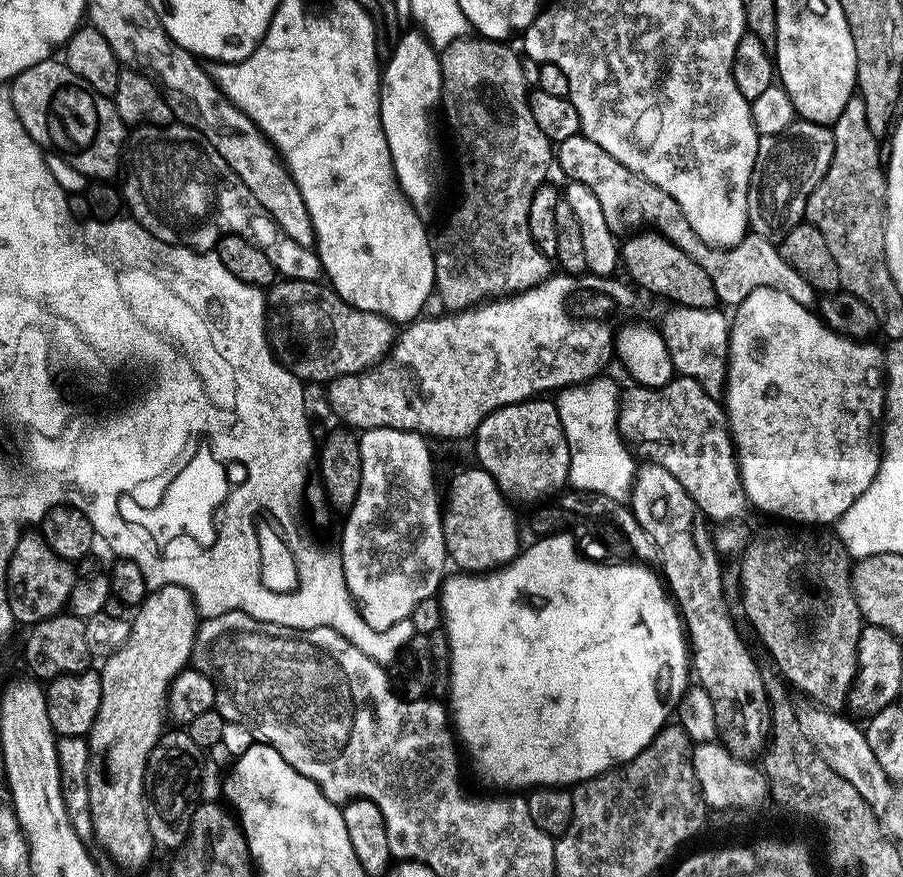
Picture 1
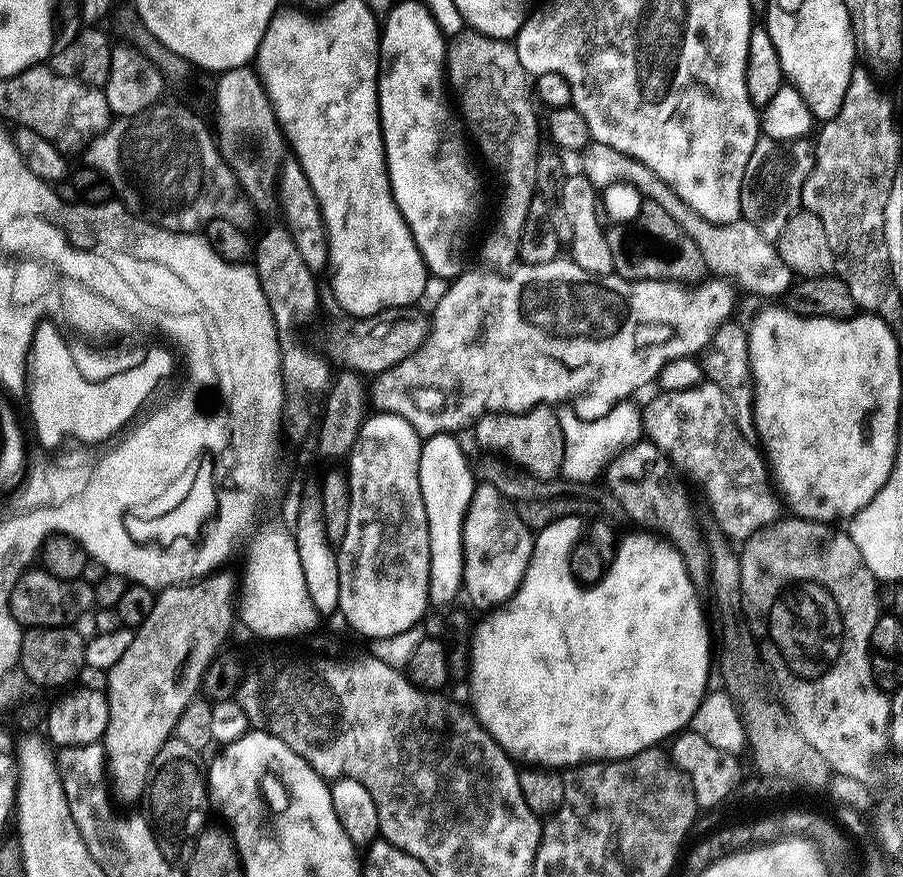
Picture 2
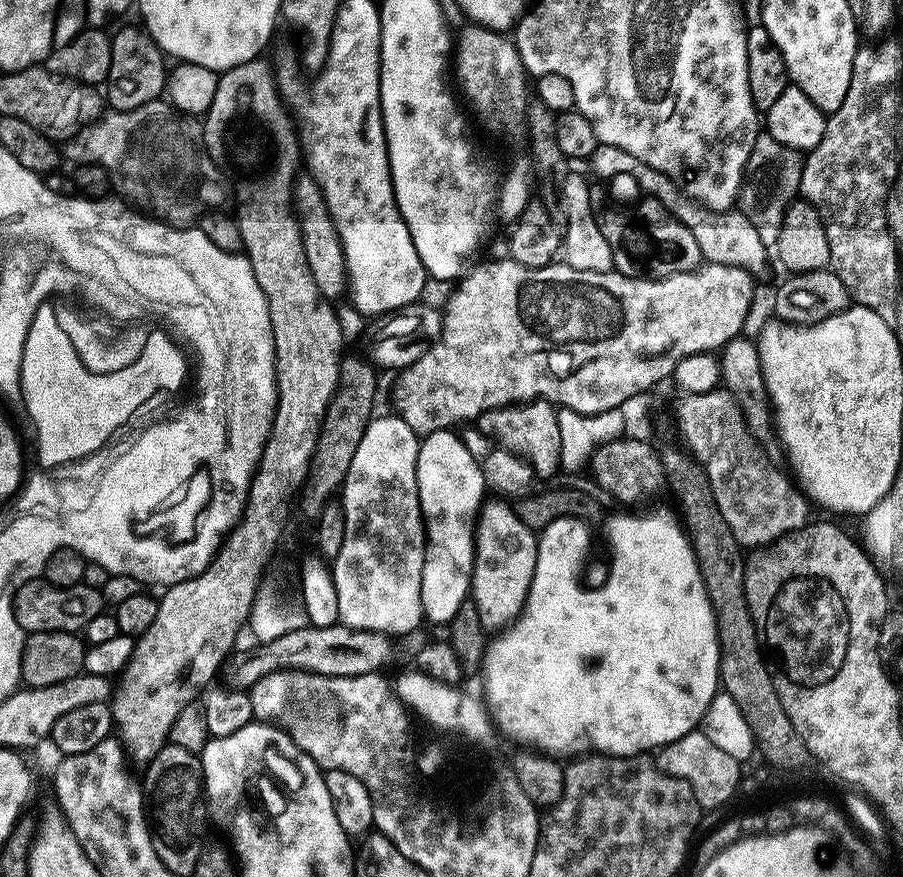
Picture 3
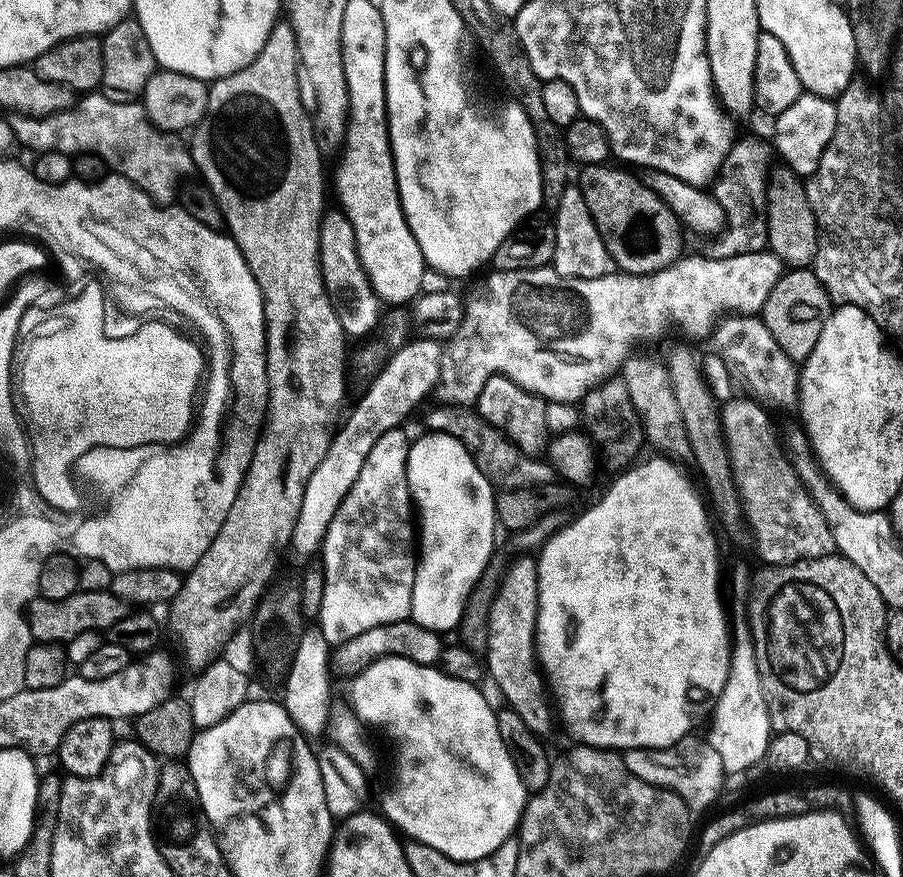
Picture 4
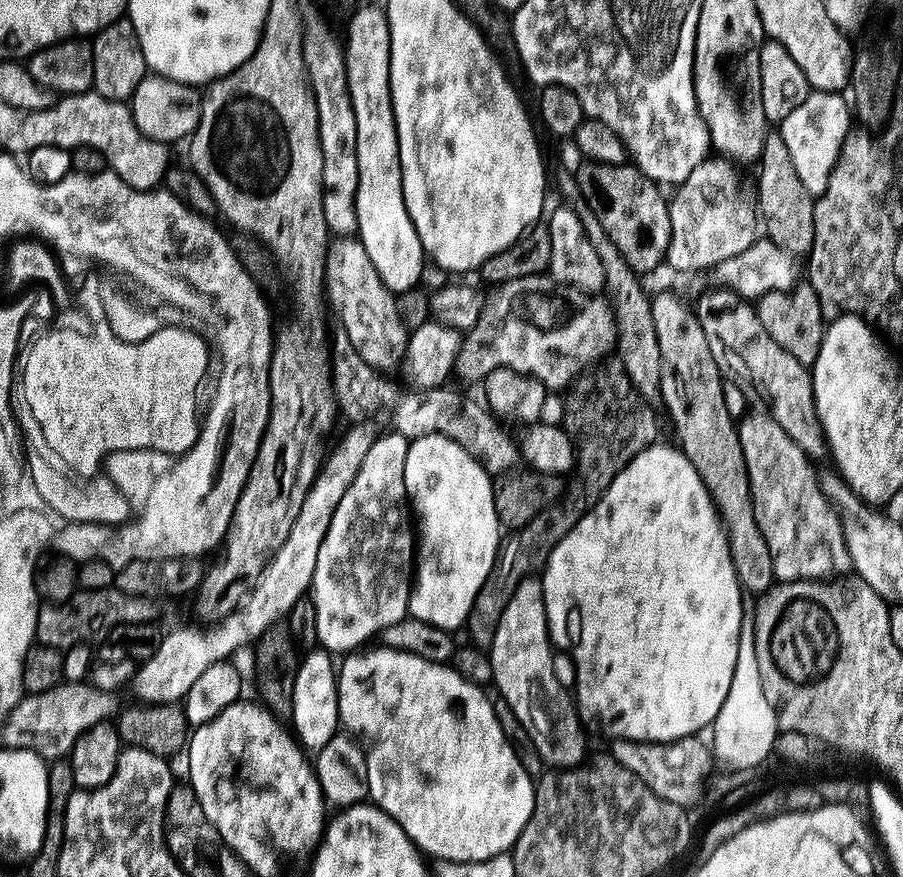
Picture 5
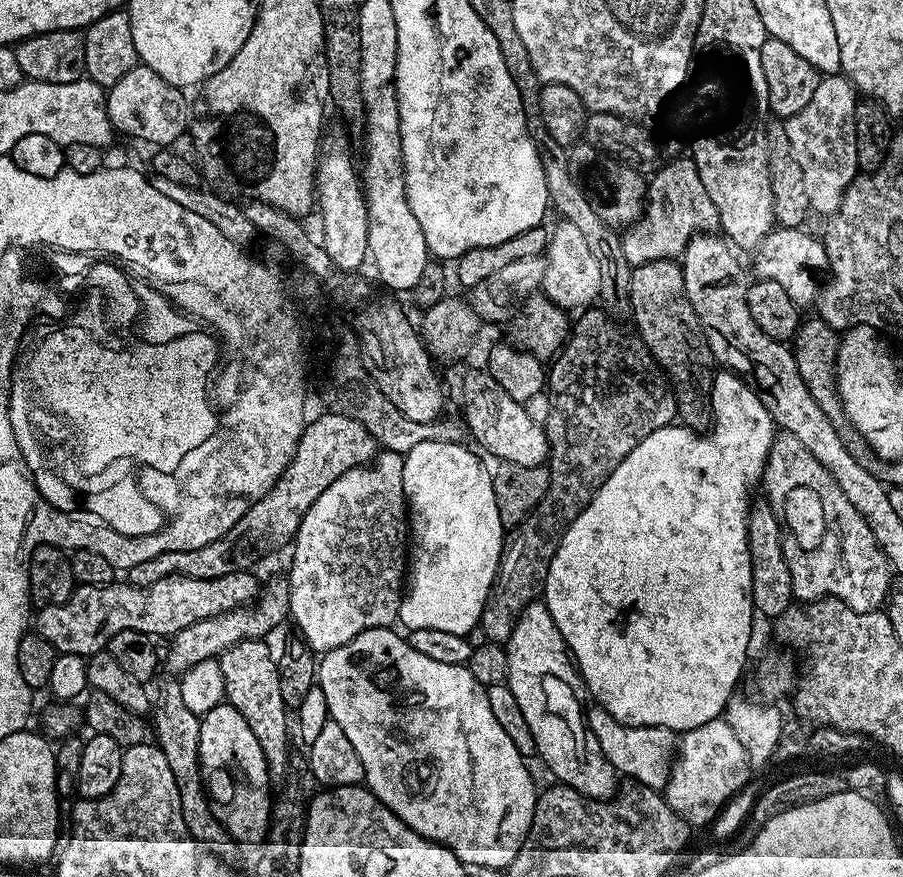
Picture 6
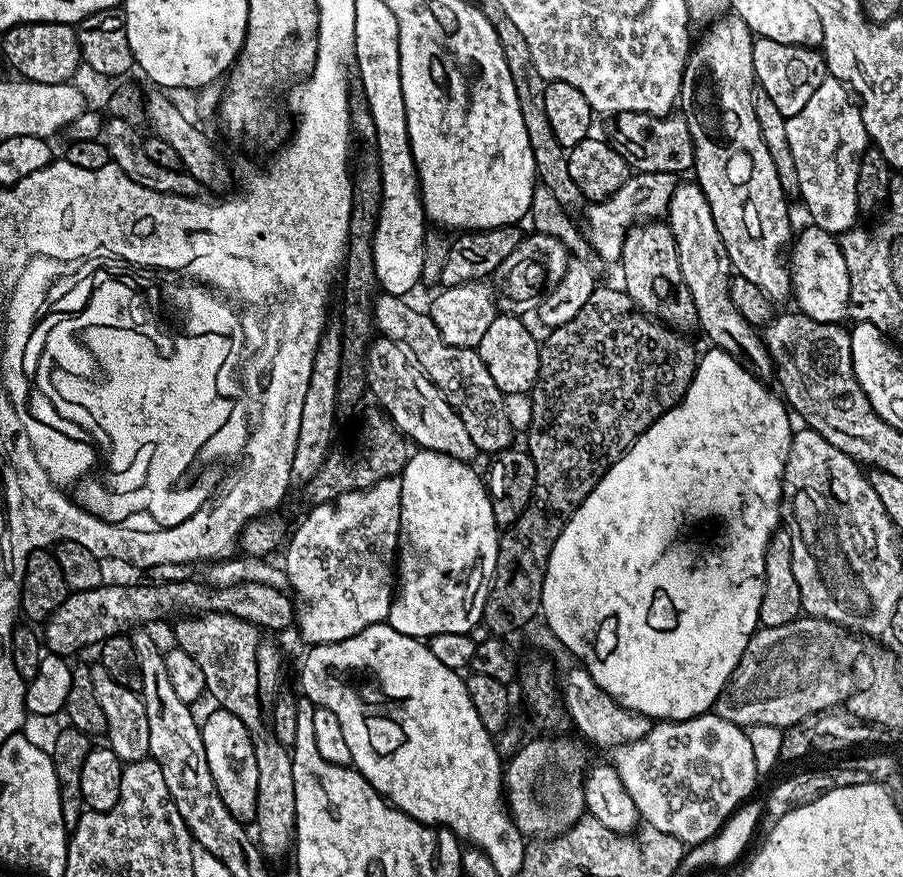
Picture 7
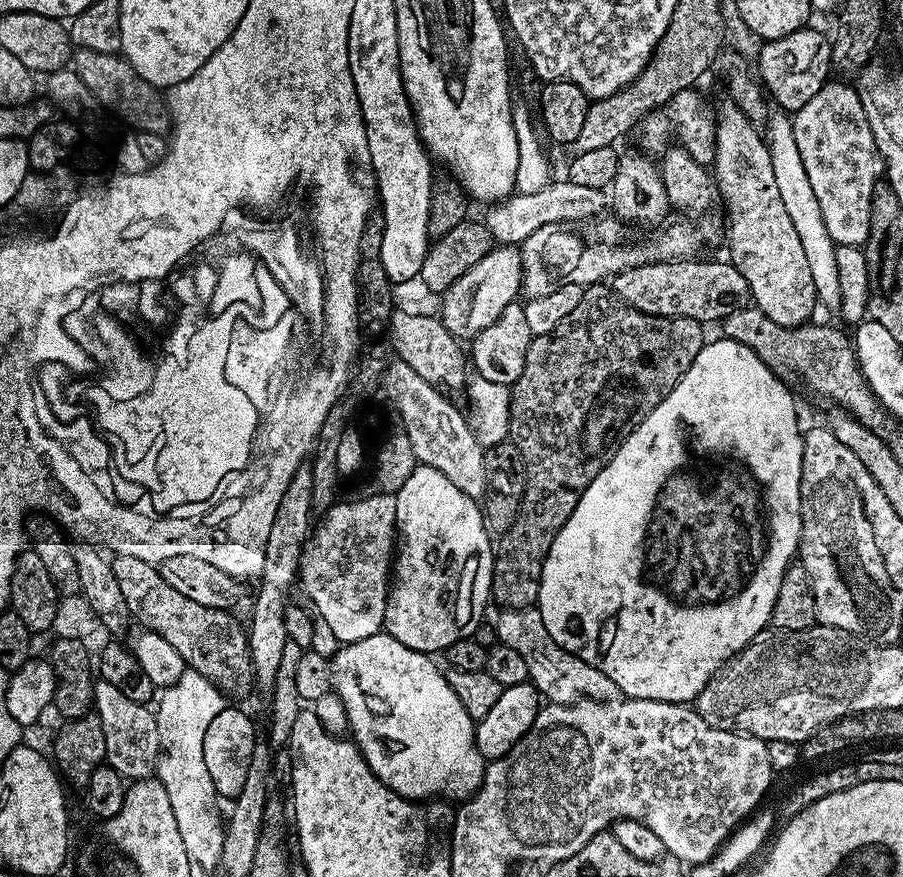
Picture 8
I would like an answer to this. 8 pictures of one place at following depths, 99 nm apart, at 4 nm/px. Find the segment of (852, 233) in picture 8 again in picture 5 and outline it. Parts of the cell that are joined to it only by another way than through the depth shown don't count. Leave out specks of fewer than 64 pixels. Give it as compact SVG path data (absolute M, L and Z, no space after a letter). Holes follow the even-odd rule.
M809 91L806 102L802 102L802 106L797 106L791 114L786 114L786 118L778 124L782 142L786 142L786 150L790 150L790 158L794 161L794 170L798 170L798 178L814 198L826 190L842 150L842 142L846 142L854 127L853 109L844 98L838 92Z

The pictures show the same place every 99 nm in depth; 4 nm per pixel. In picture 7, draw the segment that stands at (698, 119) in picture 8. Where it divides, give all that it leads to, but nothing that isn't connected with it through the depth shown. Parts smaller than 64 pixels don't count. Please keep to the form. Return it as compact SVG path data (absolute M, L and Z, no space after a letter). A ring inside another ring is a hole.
M618 112L611 117L612 129L606 139L636 172L671 172L681 174L695 165L694 142L690 138L687 119L680 114L651 116L645 112Z

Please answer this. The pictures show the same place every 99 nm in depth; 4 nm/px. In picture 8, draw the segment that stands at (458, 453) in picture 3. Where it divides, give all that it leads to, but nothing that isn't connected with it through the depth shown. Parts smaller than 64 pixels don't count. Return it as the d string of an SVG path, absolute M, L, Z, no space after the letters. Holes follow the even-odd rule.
M417 463L414 474L410 474L410 478L406 478L404 485L394 495L396 497L398 551L394 556L394 579L390 584L388 605L384 615L384 628L394 638L398 638L398 642L402 642L402 646L410 646L410 650L418 650L429 654L443 653L454 642L471 638L475 628L485 619L484 607L490 604L492 590L494 540L489 533L488 527L484 525L484 514L481 505L473 497L462 494L462 490L458 490L458 486L454 486L454 482L450 482L450 478L446 478L446 474L442 474L442 470L434 470L430 466Z

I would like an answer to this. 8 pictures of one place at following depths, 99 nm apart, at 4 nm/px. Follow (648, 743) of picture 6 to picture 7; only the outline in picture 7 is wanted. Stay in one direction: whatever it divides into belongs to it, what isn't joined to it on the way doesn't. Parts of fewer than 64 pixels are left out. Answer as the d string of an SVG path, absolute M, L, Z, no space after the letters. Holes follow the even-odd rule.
M572 662L572 665L561 675L558 680L558 688L562 693L562 708L572 719L572 724L589 740L592 744L597 744L600 748L615 750L624 744L632 744L635 740L641 740L652 728L653 720L649 716L643 716L637 712L631 712L624 708L579 663Z

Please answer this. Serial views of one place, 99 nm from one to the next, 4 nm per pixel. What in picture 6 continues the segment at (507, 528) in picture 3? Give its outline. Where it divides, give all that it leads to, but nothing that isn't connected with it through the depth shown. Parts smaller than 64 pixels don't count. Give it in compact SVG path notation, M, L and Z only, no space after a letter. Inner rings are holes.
M543 599L535 600L526 606L514 626L510 638L504 644L504 653L508 663L508 679L506 681L510 694L514 694L518 702L518 710L522 710L522 718L526 718L526 726L530 726L530 734L536 743L536 756L550 771L556 775L559 783L572 788L578 794L590 800L607 800L618 792L618 773L606 754L602 754L602 746L592 737L586 723L586 712L580 709L578 688L578 672L570 659L568 645L564 643L562 634L550 614L548 605Z

